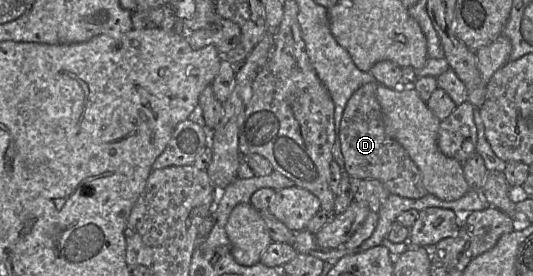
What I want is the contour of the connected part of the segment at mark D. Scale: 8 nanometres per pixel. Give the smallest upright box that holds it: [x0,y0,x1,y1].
[339,82,428,199]

